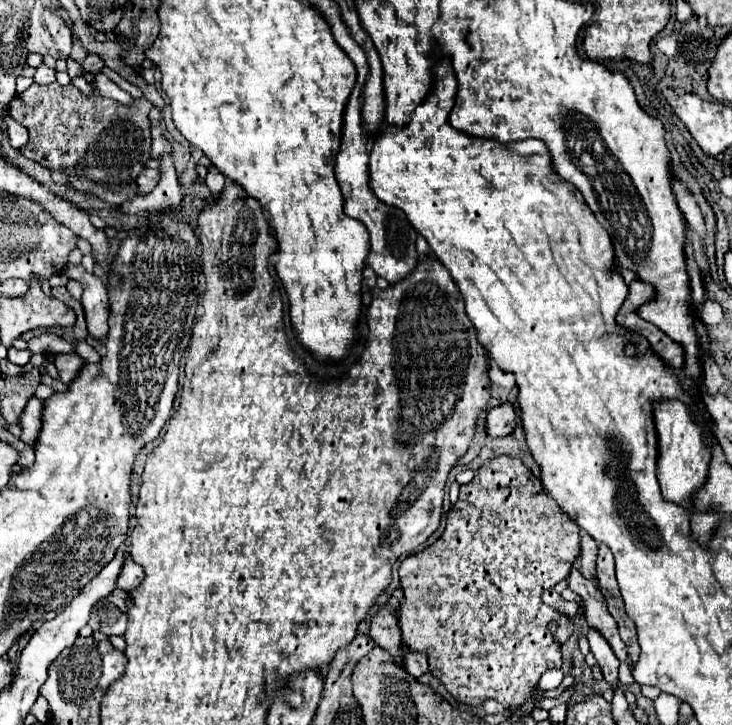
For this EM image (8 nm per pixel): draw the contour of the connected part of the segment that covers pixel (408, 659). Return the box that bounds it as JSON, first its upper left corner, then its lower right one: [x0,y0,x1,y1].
[405,651,429,679]

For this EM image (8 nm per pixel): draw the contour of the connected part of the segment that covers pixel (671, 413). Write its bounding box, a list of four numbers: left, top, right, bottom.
[655,401,711,507]

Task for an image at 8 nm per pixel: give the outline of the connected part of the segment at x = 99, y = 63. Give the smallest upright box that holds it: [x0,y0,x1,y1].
[81,53,105,73]

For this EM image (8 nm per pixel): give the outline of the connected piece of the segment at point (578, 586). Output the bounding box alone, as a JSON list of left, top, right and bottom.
[569,567,627,661]

